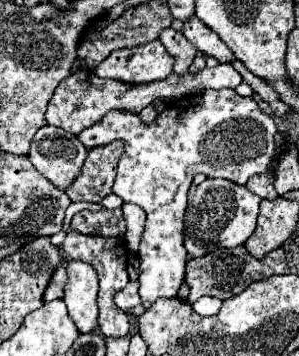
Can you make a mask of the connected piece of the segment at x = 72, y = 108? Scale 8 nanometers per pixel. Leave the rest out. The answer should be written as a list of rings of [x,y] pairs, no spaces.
[[[226,63],[226,65],[216,65],[214,69],[202,69],[202,73],[190,73],[186,71],[184,75],[176,75],[172,73],[170,77],[162,79],[162,81],[152,81],[146,85],[130,85],[130,83],[122,83],[122,81],[114,81],[114,79],[100,79],[94,77],[94,73],[90,69],[80,69],[78,73],[68,75],[54,91],[48,111],[46,111],[46,119],[48,125],[54,127],[62,127],[68,133],[78,135],[82,129],[94,125],[94,121],[100,121],[104,117],[104,113],[114,111],[114,109],[122,109],[122,111],[132,111],[132,113],[140,113],[146,105],[154,103],[156,99],[162,101],[176,101],[182,99],[190,93],[196,93],[200,89],[224,89],[224,87],[238,87],[242,83],[242,77],[236,73],[236,69]]]

